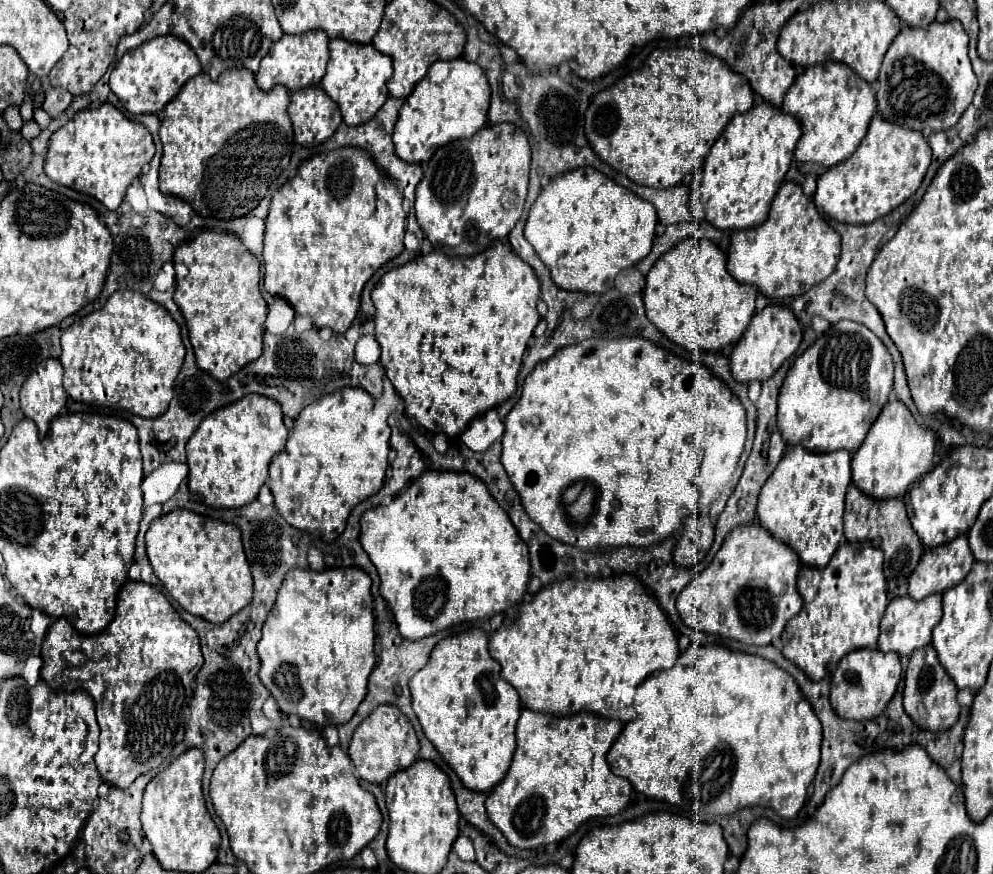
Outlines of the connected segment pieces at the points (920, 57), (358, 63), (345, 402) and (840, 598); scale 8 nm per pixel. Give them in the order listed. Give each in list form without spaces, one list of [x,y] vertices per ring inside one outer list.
[[[933,22],[927,28],[903,26],[885,54],[877,78],[877,112],[911,130],[949,130],[971,104],[977,90],[977,78],[967,56],[969,36],[961,22]]]
[[[341,38],[329,40],[329,54],[331,58],[327,64],[327,72],[321,80],[323,90],[331,100],[337,102],[345,124],[357,126],[363,124],[365,120],[371,120],[389,96],[385,84],[393,74],[393,62],[389,62],[383,52],[377,52],[373,44],[363,46],[363,44],[353,44],[349,40],[345,42]]]
[[[339,388],[337,392],[325,394],[301,410],[299,418],[295,420],[295,428],[289,434],[285,450],[281,450],[269,466],[269,488],[275,496],[277,510],[291,526],[309,534],[317,534],[325,542],[333,542],[345,530],[349,512],[359,502],[381,490],[385,472],[389,468],[387,454],[391,428],[385,420],[375,416],[373,406],[375,398],[369,396],[369,392],[361,388]]]
[[[843,544],[833,554],[833,560],[825,568],[809,568],[801,566],[797,588],[803,598],[801,612],[789,620],[785,632],[781,634],[783,640],[783,656],[797,664],[811,680],[821,680],[831,676],[839,664],[839,660],[857,648],[877,648],[879,636],[879,622],[887,608],[887,582],[883,574],[883,556],[879,548],[871,544]]]

